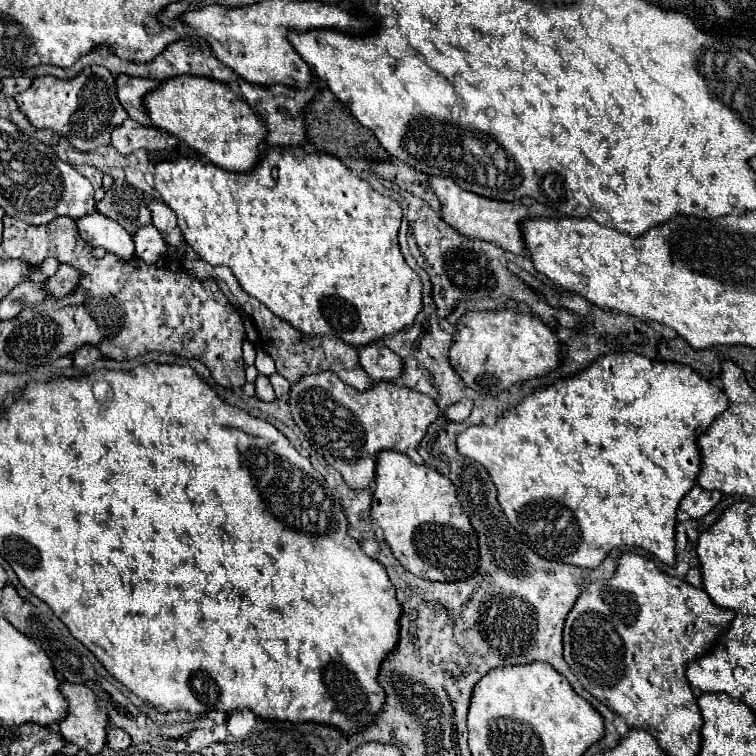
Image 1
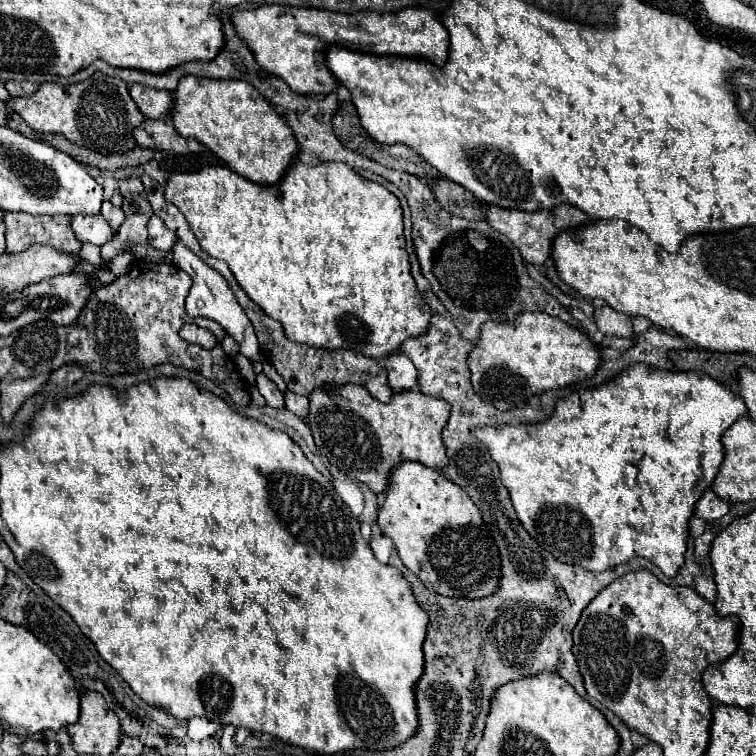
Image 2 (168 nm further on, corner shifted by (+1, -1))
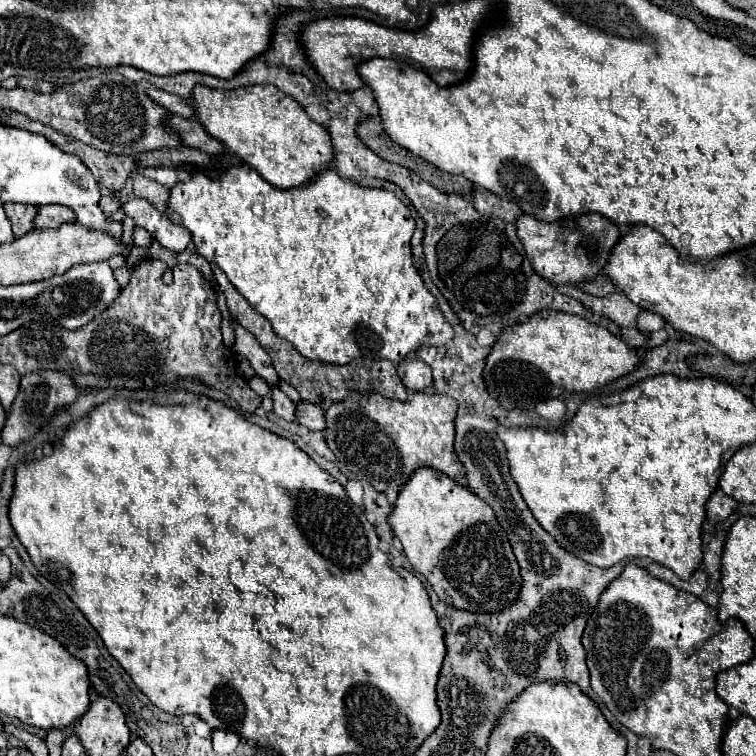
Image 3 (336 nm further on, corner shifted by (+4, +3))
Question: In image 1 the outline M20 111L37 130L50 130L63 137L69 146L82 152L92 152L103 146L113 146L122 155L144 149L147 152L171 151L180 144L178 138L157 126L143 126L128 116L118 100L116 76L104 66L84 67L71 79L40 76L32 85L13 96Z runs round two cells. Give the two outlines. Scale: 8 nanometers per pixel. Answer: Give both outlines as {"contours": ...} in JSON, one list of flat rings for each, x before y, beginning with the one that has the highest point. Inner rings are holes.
{"contours":[[[100,65,84,67,71,79,36,77,28,90,13,98,33,128,50,130,63,137,69,146,82,152,111,145,113,130,129,117,118,100,116,76]],[[130,117,111,134,111,146,122,155,132,154,140,149,147,152,171,151,179,144,178,138,165,130,153,125,143,126]]]}

